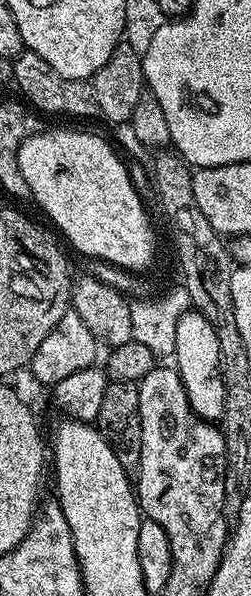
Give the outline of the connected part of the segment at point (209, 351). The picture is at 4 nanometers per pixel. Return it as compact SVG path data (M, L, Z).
M194 311L185 312L177 323L176 349L173 354L174 368L179 370L179 378L185 387L192 411L204 421L219 423L225 403L225 385L219 375L219 352L217 334L205 315Z

